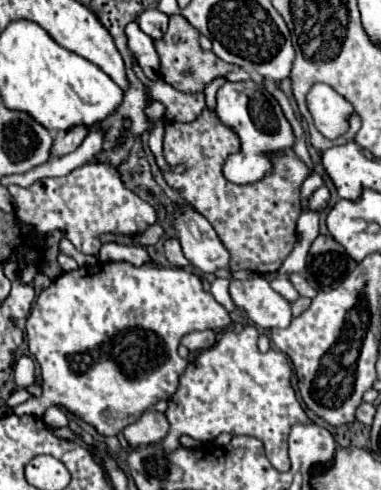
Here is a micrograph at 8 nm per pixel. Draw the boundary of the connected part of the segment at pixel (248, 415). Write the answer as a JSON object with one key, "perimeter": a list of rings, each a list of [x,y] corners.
{"perimeter":[[[246,326],[242,332],[226,330],[212,348],[200,352],[180,378],[178,392],[168,400],[166,418],[170,432],[162,440],[166,452],[180,446],[180,436],[192,436],[200,442],[212,442],[218,434],[254,436],[264,444],[266,456],[280,472],[290,470],[288,434],[294,424],[312,424],[300,406],[292,388],[292,370],[286,354],[268,350],[262,354],[256,346],[256,328]]]}

